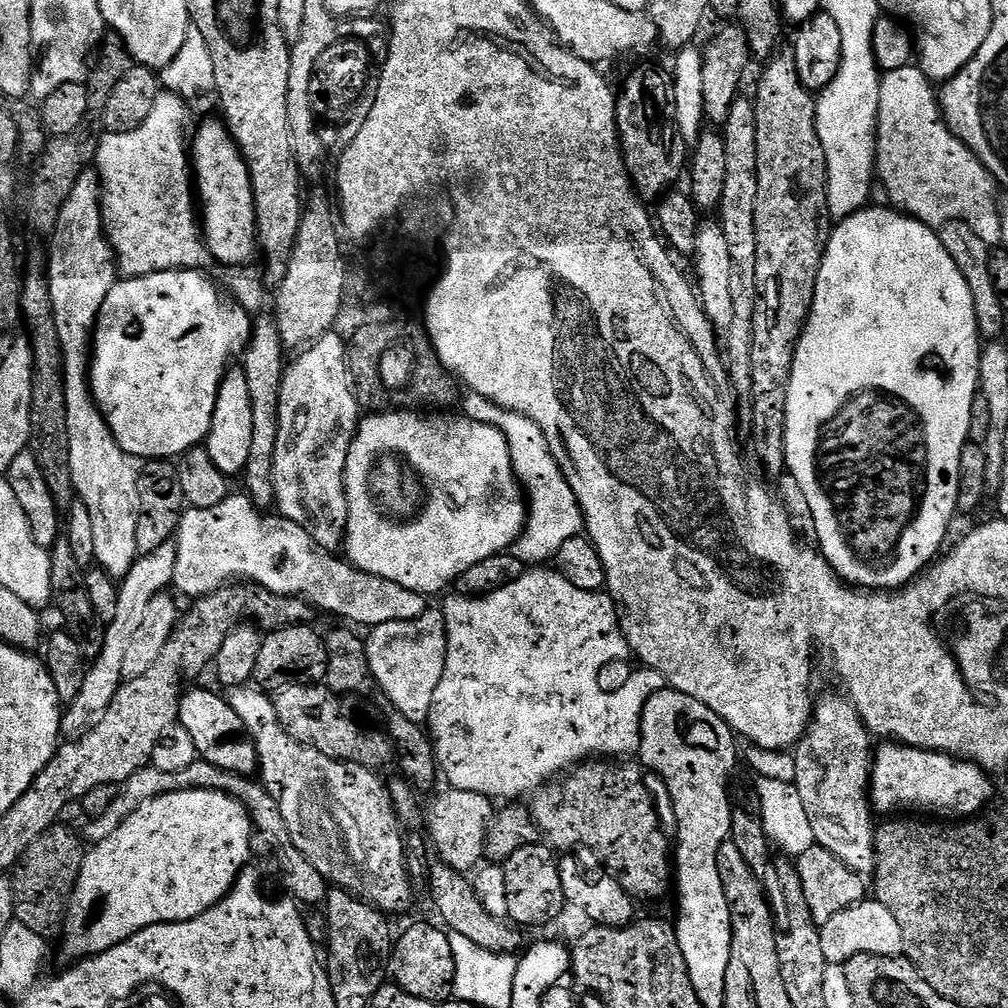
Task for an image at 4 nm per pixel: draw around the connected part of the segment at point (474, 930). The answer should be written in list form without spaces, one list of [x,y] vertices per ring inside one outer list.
[[[436,862],[428,874],[428,886],[432,904],[436,907],[437,914],[444,919],[443,927],[449,933],[462,934],[462,938],[470,938],[470,942],[475,942],[491,952],[512,954],[517,951],[515,948],[520,944],[521,933],[511,923],[494,918],[492,914],[486,914],[486,908],[482,906],[476,893],[475,883],[465,873],[459,872],[449,864]]]

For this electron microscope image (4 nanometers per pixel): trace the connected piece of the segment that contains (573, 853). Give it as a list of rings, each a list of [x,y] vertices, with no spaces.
[[[589,848],[568,850],[559,857],[562,894],[593,925],[602,928],[625,928],[637,919],[633,897],[606,870],[604,862]]]

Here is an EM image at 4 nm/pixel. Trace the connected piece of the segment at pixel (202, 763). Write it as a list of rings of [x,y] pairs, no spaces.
[[[199,758],[182,770],[163,771],[149,766],[130,774],[130,778],[126,778],[124,783],[119,785],[117,797],[107,807],[106,812],[87,821],[88,825],[85,826],[84,832],[82,831],[83,839],[89,845],[101,844],[103,840],[110,838],[110,834],[114,834],[114,830],[118,830],[118,826],[122,826],[122,822],[126,822],[126,818],[130,818],[130,814],[146,806],[146,802],[162,794],[178,794],[182,790],[214,790],[233,796],[250,813],[253,829],[258,833],[259,839],[261,836],[270,847],[280,848],[280,868],[284,871],[284,888],[288,891],[285,893],[300,906],[320,906],[327,901],[330,891],[328,881],[324,880],[322,874],[318,874],[318,870],[314,870],[314,866],[310,866],[310,862],[306,862],[306,858],[294,847],[290,830],[286,830],[286,822],[282,822],[282,810],[278,810],[278,802],[274,802],[274,798],[264,789],[259,779],[227,772],[214,766],[214,762]]]

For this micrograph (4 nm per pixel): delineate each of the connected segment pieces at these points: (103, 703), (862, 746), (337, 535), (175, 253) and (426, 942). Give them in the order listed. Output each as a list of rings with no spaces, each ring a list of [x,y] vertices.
[[[169,542],[158,546],[158,550],[143,553],[129,572],[119,581],[118,607],[114,622],[104,628],[104,645],[99,656],[87,665],[82,682],[82,694],[78,698],[67,701],[60,717],[60,734],[65,741],[80,740],[91,730],[110,710],[110,702],[114,702],[114,694],[118,694],[125,678],[122,674],[122,662],[126,658],[126,650],[134,634],[139,630],[146,615],[150,602],[169,587],[174,578],[176,565],[176,545]]]
[[[847,695],[824,696],[815,701],[812,718],[804,729],[804,737],[794,749],[797,764],[795,780],[798,795],[802,797],[802,806],[810,817],[810,827],[814,830],[817,844],[821,844],[830,854],[834,854],[843,864],[850,866],[858,875],[868,878],[876,871],[876,830],[872,824],[874,809],[870,803],[870,775],[874,740],[867,726],[860,719],[856,708]]]
[[[333,330],[326,333],[322,338],[318,338],[297,355],[300,357],[298,357],[293,364],[291,361],[291,363],[285,367],[284,381],[282,382],[282,390],[280,391],[280,409],[278,410],[278,446],[274,450],[275,507],[278,509],[279,515],[290,522],[298,522],[298,526],[302,526],[302,530],[306,530],[306,534],[310,534],[310,538],[314,538],[314,542],[318,547],[331,553],[335,553],[337,551],[336,547],[338,547],[339,544],[341,547],[346,540],[346,533],[348,531],[348,499],[346,498],[346,486],[344,485],[346,458],[348,457],[352,440],[356,436],[356,426],[362,419],[360,404],[356,401],[358,392],[354,387],[352,369],[350,367],[350,348],[346,340],[343,340],[338,333],[339,331]]]
[[[161,91],[154,110],[150,110],[150,118],[146,118],[146,122],[138,130],[130,130],[126,134],[104,132],[99,137],[94,164],[102,185],[104,227],[113,253],[118,257],[119,271],[125,277],[204,270],[207,269],[207,264],[213,263],[212,254],[202,235],[198,204],[194,199],[190,144],[189,141],[184,141],[184,123],[188,120],[188,112],[184,106],[186,100],[183,97]]]
[[[412,924],[404,933],[397,935],[392,949],[392,961],[388,964],[391,983],[414,998],[422,998],[426,1002],[434,1002],[438,1006],[445,1000],[453,999],[456,987],[456,967],[454,966],[454,950],[450,946],[450,935],[443,927],[435,928],[432,924]]]

